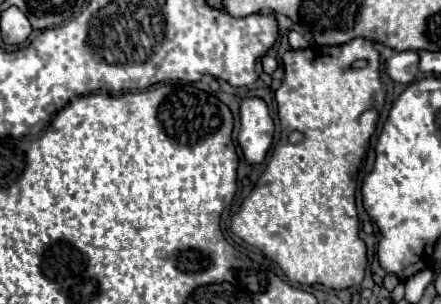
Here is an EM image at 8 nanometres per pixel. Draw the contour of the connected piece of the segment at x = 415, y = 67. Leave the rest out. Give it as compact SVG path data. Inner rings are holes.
M397 52L387 62L387 74L393 82L411 84L419 74L419 54L417 52Z

